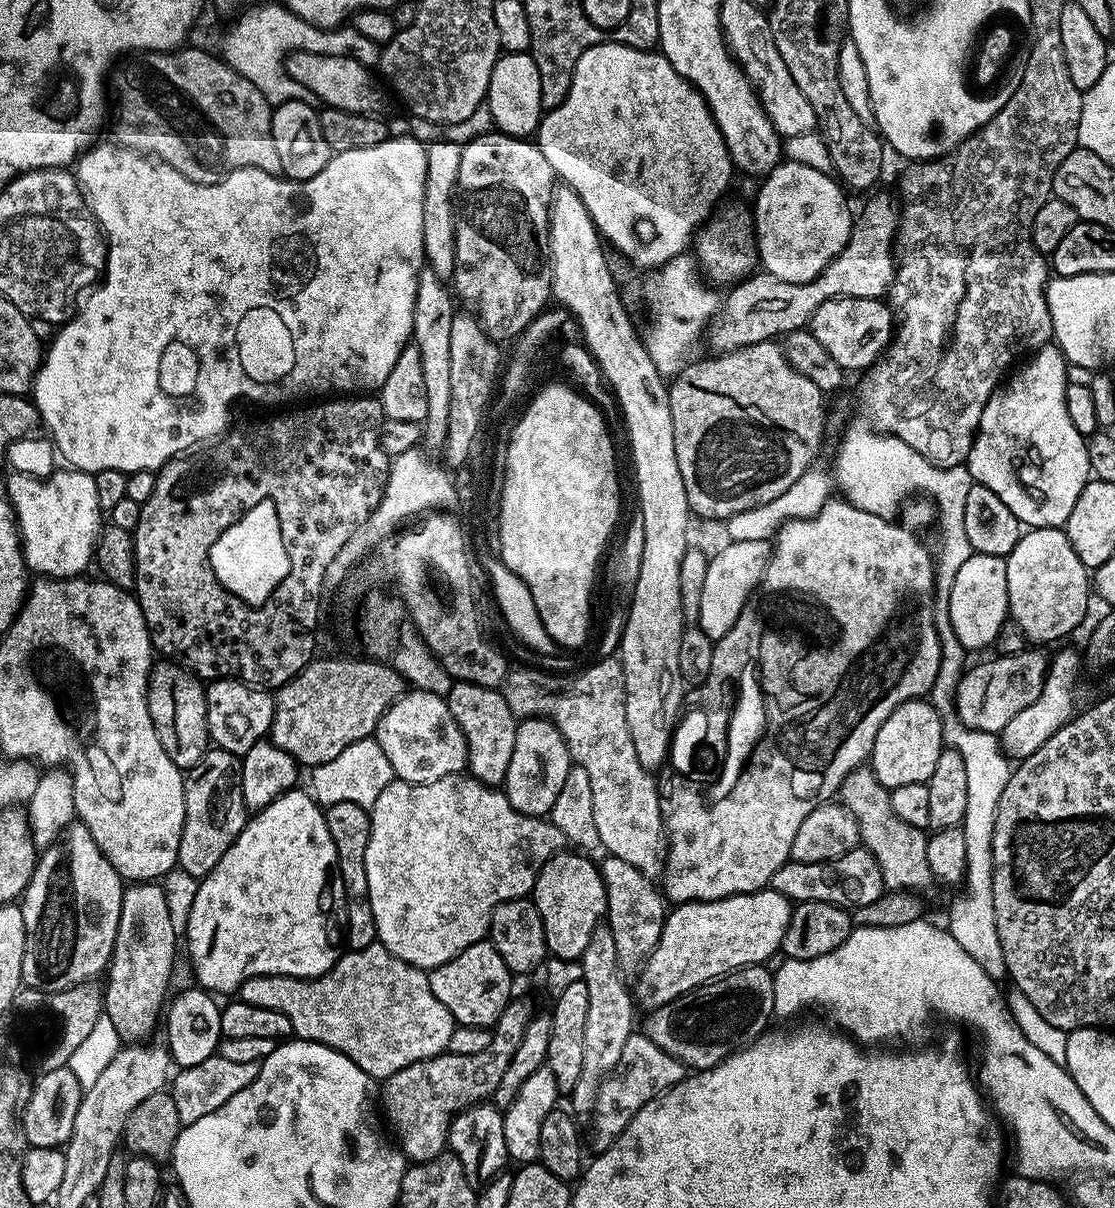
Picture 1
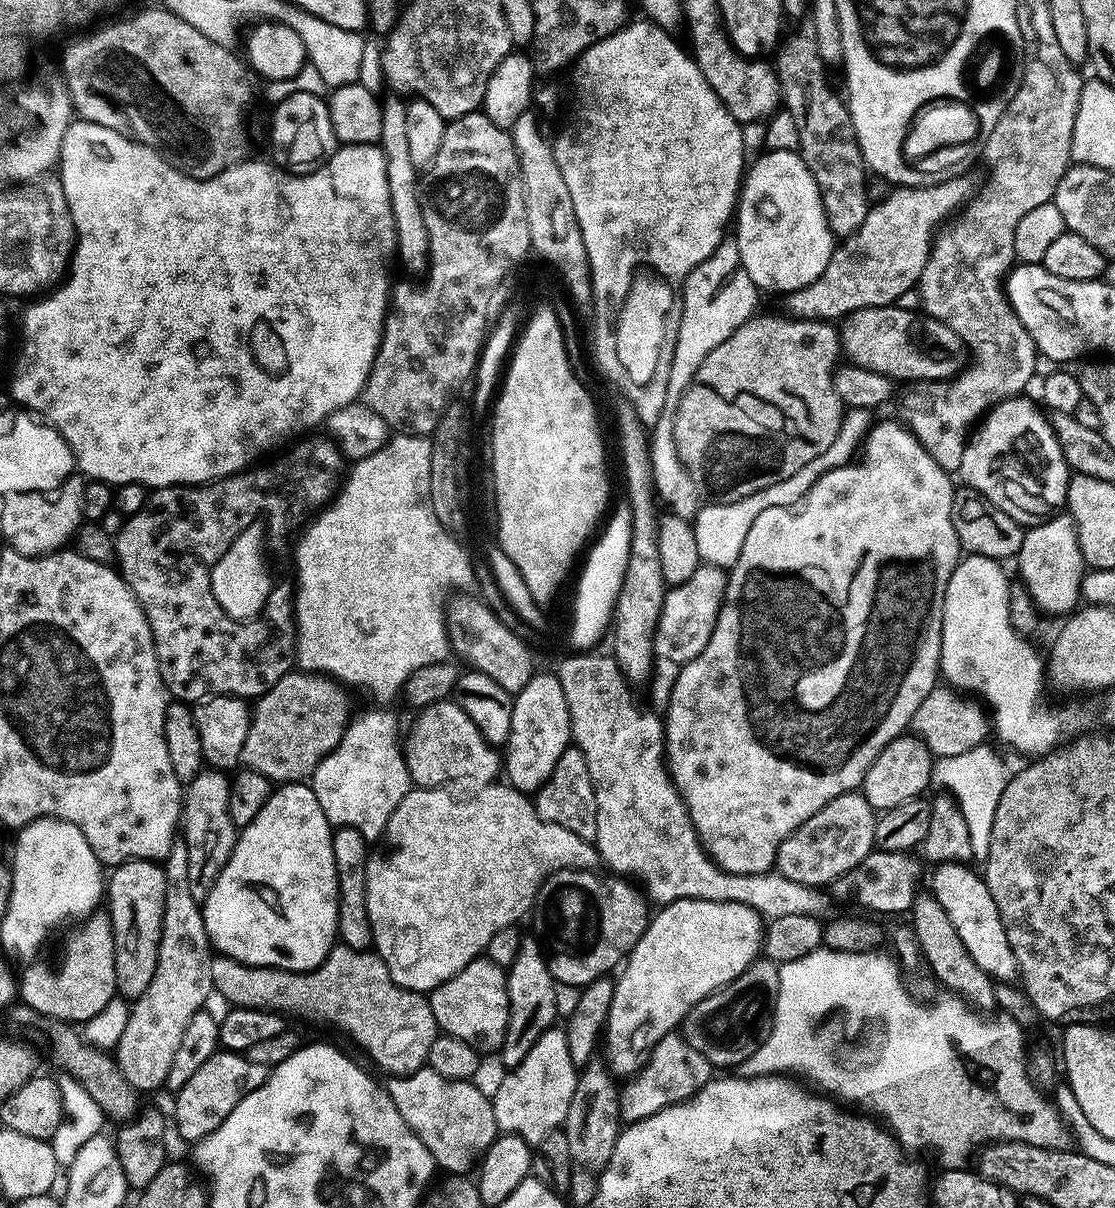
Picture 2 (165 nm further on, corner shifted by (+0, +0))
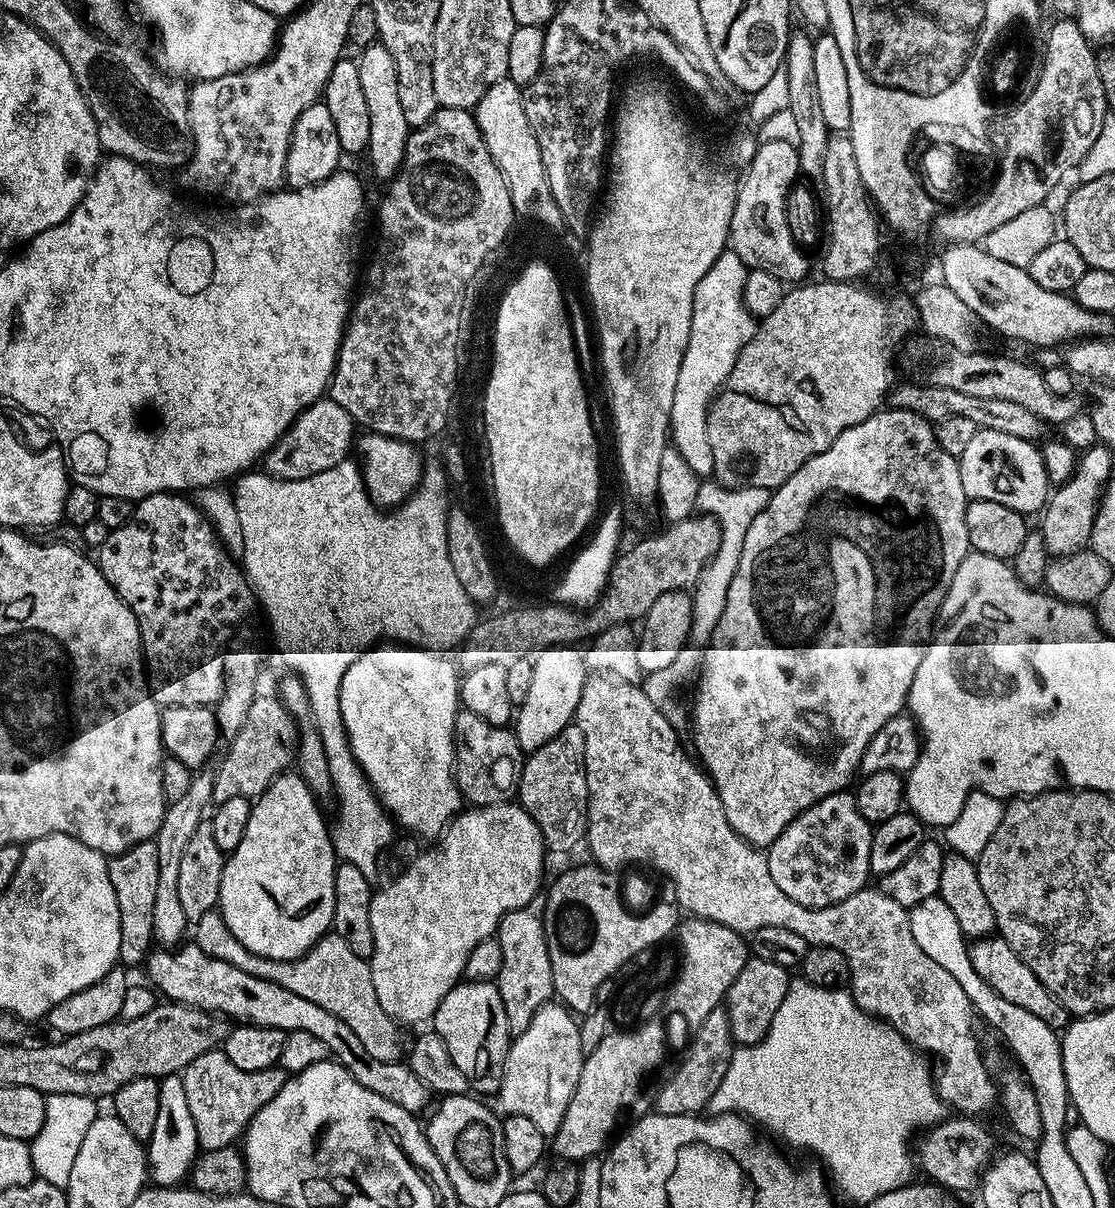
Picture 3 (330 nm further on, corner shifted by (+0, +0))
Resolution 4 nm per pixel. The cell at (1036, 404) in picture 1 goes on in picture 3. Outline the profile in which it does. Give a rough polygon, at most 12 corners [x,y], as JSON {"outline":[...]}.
{"outline":[[981,428],[958,459],[969,500],[1039,513],[1050,499],[1035,443]]}

